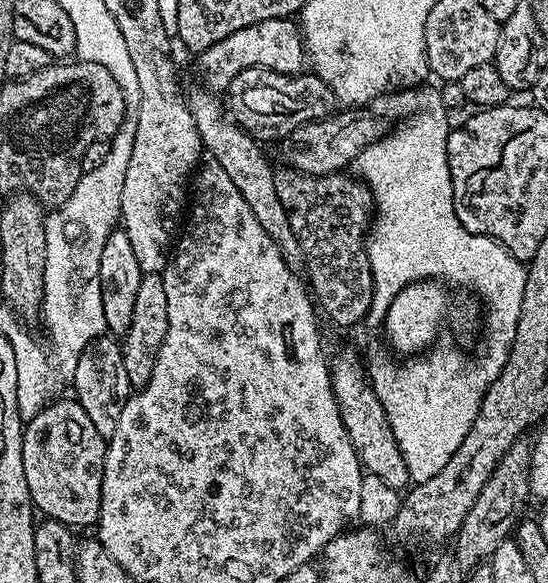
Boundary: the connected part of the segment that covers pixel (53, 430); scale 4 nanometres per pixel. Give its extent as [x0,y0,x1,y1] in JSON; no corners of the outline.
[22,398,107,530]

